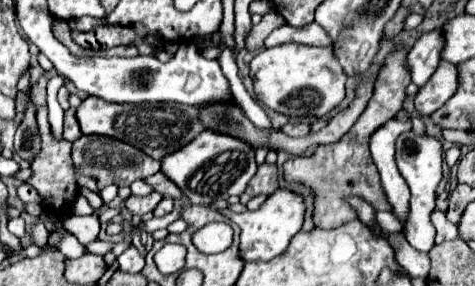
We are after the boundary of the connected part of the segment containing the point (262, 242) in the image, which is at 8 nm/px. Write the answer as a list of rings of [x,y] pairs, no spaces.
[[[277,190],[255,212],[247,210],[245,214],[235,214],[227,208],[223,214],[241,228],[239,258],[245,262],[253,262],[253,260],[267,262],[267,260],[271,260],[271,258],[275,258],[287,250],[291,238],[301,230],[303,212],[305,212],[305,206],[303,206],[301,196],[297,196],[289,190]]]

